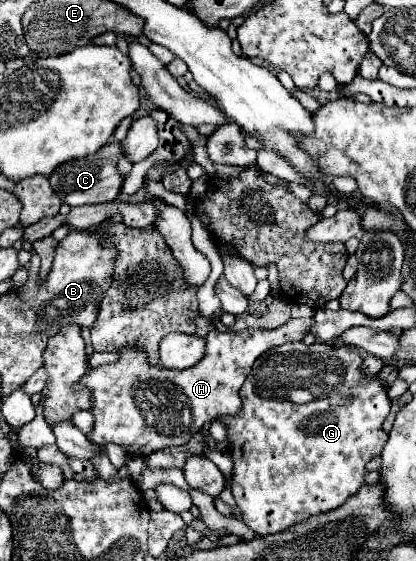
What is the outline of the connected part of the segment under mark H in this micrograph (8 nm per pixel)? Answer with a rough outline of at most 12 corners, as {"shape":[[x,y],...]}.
{"shape":[[313,319],[211,329],[183,371],[119,347],[79,381],[87,439],[147,457],[239,413],[259,355],[303,341]]}

